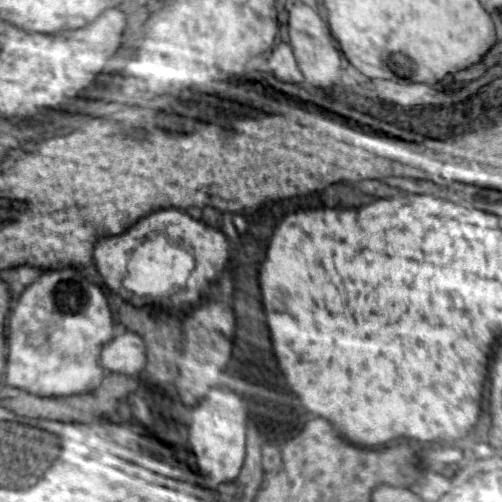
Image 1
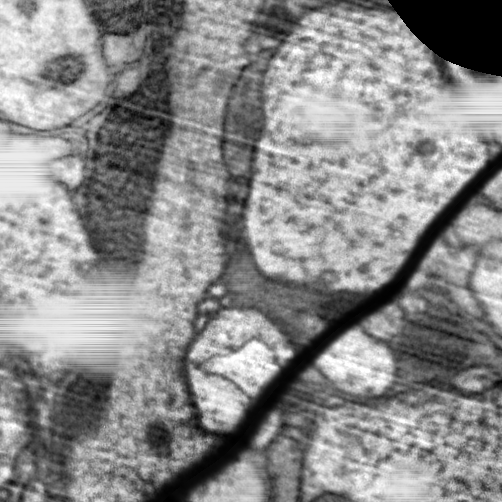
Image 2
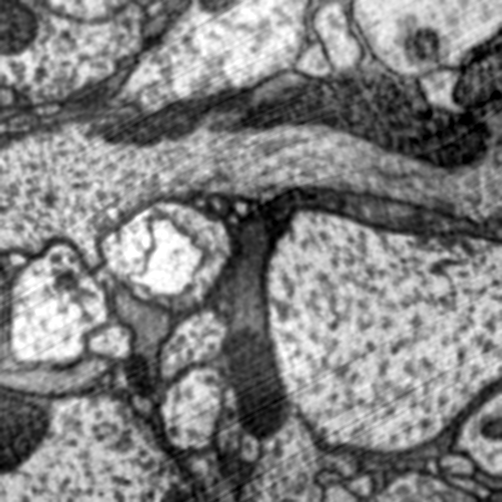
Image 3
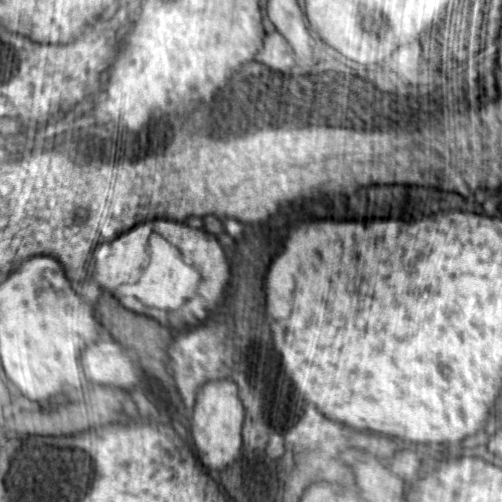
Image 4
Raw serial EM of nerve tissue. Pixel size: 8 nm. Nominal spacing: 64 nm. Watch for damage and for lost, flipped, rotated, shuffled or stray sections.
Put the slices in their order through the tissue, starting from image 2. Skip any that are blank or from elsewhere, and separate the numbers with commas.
2, 4, 3, 1

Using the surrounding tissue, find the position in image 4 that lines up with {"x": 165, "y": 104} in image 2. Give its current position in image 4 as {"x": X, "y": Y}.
{"x": 385, "y": 121}

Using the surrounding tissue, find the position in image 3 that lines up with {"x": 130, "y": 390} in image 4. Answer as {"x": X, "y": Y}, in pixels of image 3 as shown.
{"x": 113, "y": 363}

